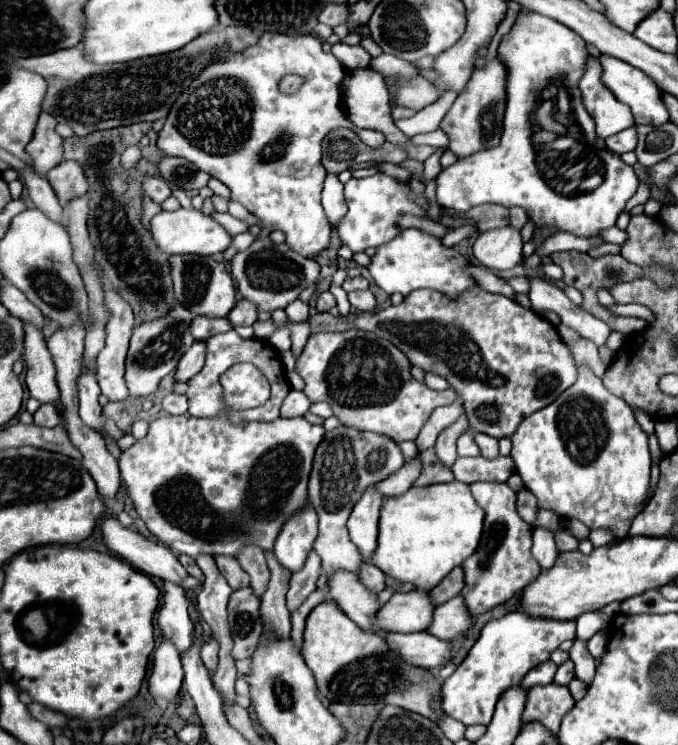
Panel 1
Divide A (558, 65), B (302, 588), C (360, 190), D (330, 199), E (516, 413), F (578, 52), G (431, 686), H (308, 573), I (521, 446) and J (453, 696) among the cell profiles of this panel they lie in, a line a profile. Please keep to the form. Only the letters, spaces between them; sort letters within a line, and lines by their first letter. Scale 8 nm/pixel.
A F
B H
C
D
E
G
I
J

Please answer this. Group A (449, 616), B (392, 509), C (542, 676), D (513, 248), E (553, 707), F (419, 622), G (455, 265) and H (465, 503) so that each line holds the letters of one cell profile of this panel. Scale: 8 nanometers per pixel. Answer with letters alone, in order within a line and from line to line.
A
B H
C
D
E
F
G

